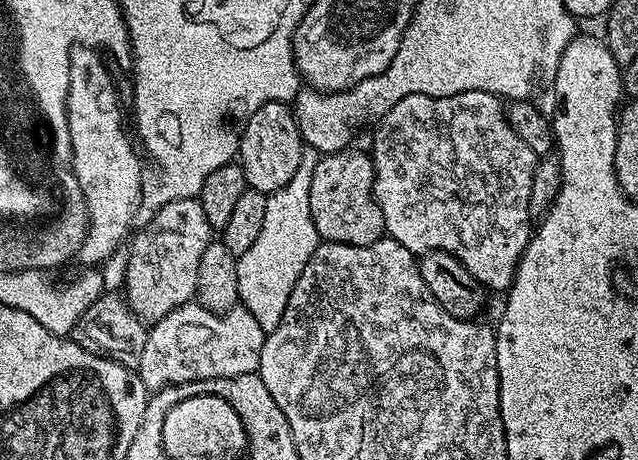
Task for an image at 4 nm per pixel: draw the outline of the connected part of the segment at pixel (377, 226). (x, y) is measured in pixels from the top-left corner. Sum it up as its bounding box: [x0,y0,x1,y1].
[311,147,386,245]

